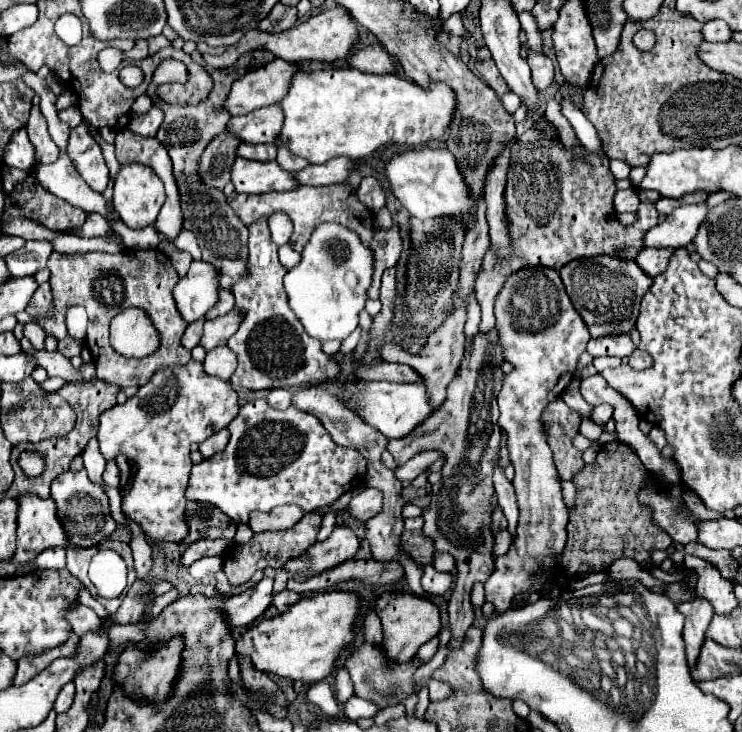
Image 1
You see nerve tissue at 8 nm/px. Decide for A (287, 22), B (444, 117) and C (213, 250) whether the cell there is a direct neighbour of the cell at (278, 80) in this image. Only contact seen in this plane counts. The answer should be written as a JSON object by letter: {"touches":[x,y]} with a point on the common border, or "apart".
{"A":"apart","B":{"touches":[290,85]},"C":{"touches":[230,89]}}

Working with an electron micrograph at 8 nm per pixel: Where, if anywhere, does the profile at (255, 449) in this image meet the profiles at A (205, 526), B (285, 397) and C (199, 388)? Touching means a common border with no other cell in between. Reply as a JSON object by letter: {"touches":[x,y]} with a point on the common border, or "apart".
{"A":{"touches":[216,508]},"B":{"touches":[276,407]},"C":{"touches":[188,483]}}

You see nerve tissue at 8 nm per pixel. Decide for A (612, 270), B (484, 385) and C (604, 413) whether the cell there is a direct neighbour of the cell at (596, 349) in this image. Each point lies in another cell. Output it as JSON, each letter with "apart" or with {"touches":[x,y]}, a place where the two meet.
{"A":{"touches":[610,334]},"B":"apart","C":"apart"}

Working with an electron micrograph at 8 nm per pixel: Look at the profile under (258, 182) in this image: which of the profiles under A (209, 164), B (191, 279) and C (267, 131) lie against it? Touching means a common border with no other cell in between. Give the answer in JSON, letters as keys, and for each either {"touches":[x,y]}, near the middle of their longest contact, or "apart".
{"A":{"touches":[231,168]},"B":"apart","C":"apart"}

